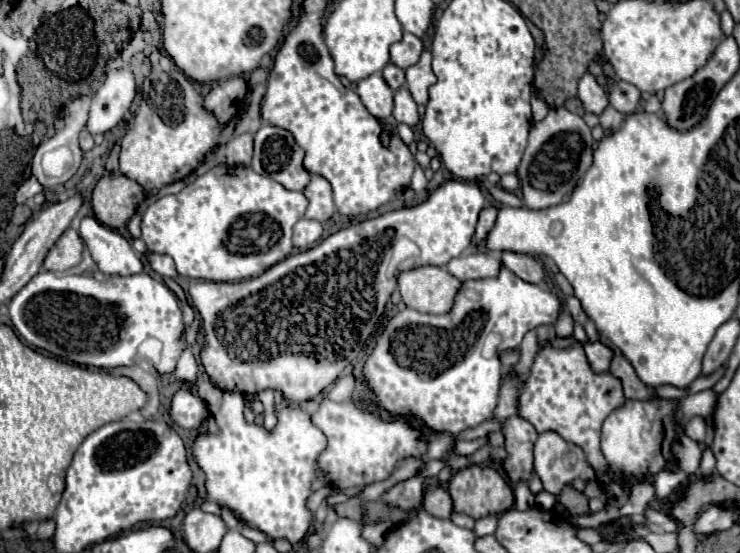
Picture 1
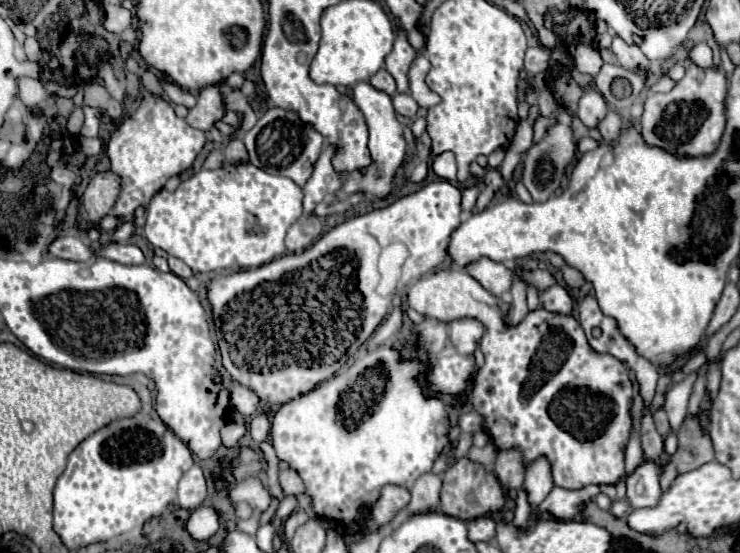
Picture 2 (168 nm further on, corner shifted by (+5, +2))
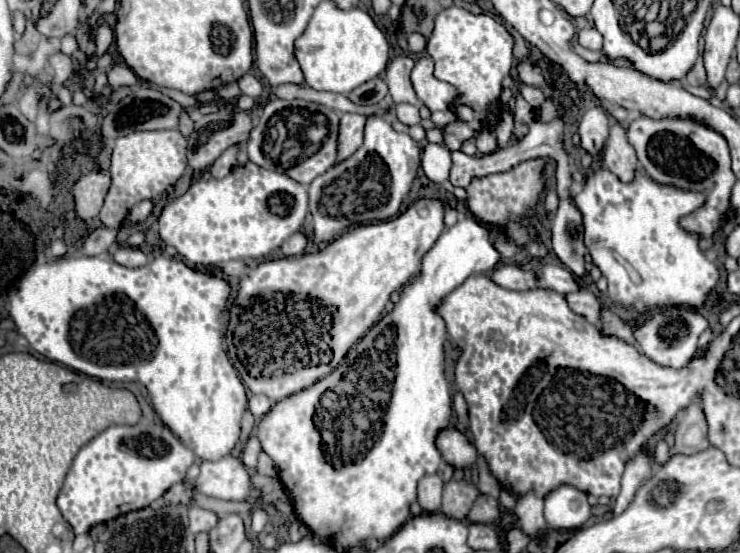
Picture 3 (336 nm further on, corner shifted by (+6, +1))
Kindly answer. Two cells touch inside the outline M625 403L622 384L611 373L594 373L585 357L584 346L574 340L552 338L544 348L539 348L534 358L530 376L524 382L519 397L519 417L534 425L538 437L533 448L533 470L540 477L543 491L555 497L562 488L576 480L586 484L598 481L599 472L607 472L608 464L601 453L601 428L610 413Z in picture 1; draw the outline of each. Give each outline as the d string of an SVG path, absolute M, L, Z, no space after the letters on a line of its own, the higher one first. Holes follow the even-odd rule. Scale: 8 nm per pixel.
M573 337L567 340L552 338L550 343L544 348L539 348L534 358L530 376L524 382L519 397L519 417L523 417L534 425L538 434L544 431L556 431L566 441L579 445L583 449L588 463L597 473L607 472L608 464L601 453L601 428L604 420L609 417L610 413L621 407L625 403L622 384L619 379L613 377L611 373L594 373L585 357L584 346L574 340Z
M551 430L540 433L534 442L533 470L534 474L542 480L543 491L552 493L555 497L562 492L564 486L572 484L576 480L582 480L586 484L598 481L598 473L588 463L583 449L579 445L566 441L556 431Z

